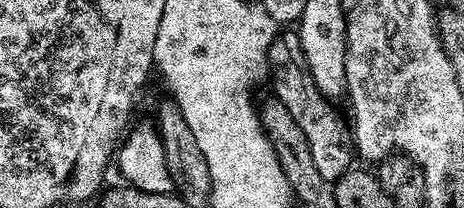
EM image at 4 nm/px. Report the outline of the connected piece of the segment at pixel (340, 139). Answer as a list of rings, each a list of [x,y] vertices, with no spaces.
[[[284,29],[276,36],[276,40],[268,50],[268,74],[274,90],[274,97],[290,109],[290,117],[298,121],[298,129],[306,133],[310,141],[310,157],[314,157],[314,165],[318,173],[329,181],[340,179],[353,166],[354,135],[349,124],[335,111],[333,104],[318,89],[306,61],[306,53],[302,49],[299,30]]]

